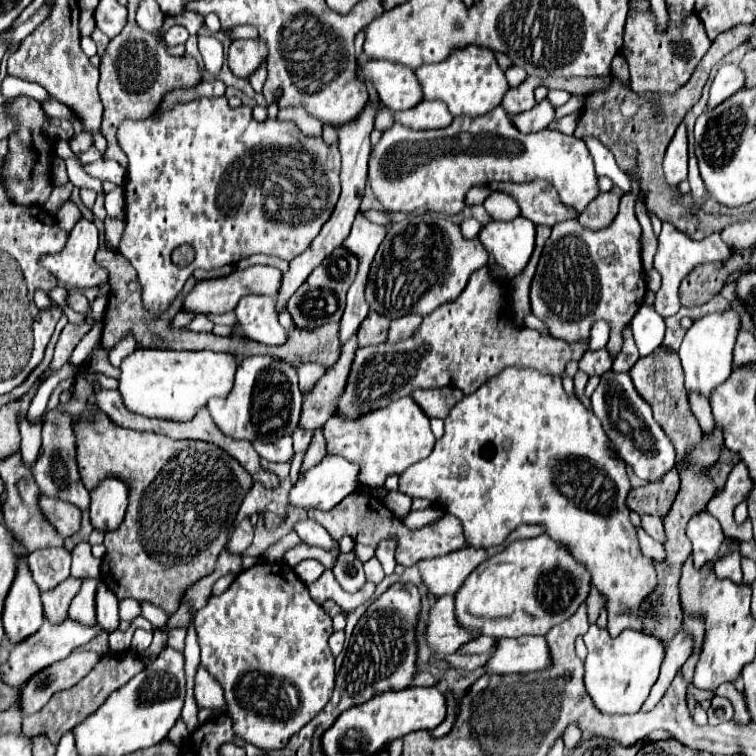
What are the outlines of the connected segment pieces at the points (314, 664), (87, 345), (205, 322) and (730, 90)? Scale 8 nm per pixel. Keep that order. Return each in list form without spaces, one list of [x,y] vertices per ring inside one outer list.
[[[259,562],[247,570],[243,570],[235,582],[221,594],[221,596],[211,596],[207,606],[197,610],[195,620],[193,620],[195,632],[197,632],[197,640],[201,646],[201,666],[221,684],[223,692],[225,692],[225,704],[227,704],[227,714],[233,720],[233,732],[235,736],[239,736],[245,742],[251,742],[259,748],[281,748],[281,744],[287,744],[289,736],[293,736],[295,732],[299,732],[331,698],[333,692],[333,684],[335,684],[335,660],[331,656],[331,650],[327,646],[329,636],[333,634],[333,626],[331,626],[331,616],[325,614],[325,610],[309,596],[307,586],[299,580],[299,576],[293,572],[293,568],[287,562]]]
[[[102,322],[93,323],[92,329],[83,337],[74,349],[69,359],[72,364],[80,366],[84,363],[93,349],[100,343],[102,329]]]
[[[197,316],[187,328],[189,328],[189,330],[195,330],[195,332],[211,332],[213,326],[215,326],[215,324],[213,324],[207,316]]]
[[[723,64],[711,82],[707,110],[713,110],[723,100],[727,100],[735,92],[739,92],[743,88],[743,82],[745,82],[745,76],[737,64]]]

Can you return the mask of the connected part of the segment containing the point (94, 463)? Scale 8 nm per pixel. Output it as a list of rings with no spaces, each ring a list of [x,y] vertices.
[[[101,412],[91,422],[81,418],[75,430],[79,474],[87,490],[93,490],[109,476],[125,480],[129,486],[129,506],[123,524],[113,532],[105,532],[107,552],[101,560],[101,580],[115,590],[117,598],[129,596],[135,600],[147,600],[153,606],[163,608],[167,614],[173,614],[179,608],[185,588],[215,570],[217,556],[227,544],[239,506],[253,486],[251,476],[235,458],[215,444],[199,440],[169,440],[155,432],[121,428],[113,424],[109,416],[101,416]]]

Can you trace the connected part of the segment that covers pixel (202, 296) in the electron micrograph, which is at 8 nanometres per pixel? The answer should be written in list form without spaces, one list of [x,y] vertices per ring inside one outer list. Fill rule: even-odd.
[[[251,266],[245,270],[235,270],[233,274],[229,274],[225,278],[197,282],[197,286],[185,296],[185,310],[193,310],[199,314],[231,312],[237,306],[237,302],[247,294],[261,294],[261,296],[275,298],[281,288],[281,280],[283,280],[283,272],[273,266]]]

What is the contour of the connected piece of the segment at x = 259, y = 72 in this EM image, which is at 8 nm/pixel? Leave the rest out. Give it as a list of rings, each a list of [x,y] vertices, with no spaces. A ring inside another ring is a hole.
[[[263,60],[261,66],[253,74],[249,74],[249,82],[251,82],[251,86],[253,86],[255,92],[261,92],[265,80],[267,80],[267,62]]]

